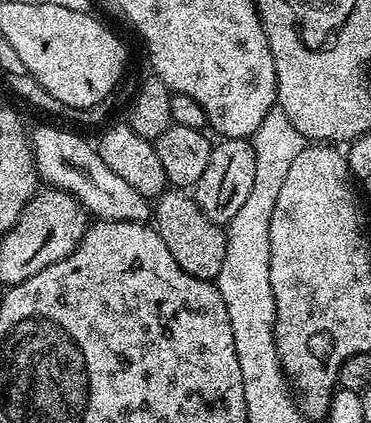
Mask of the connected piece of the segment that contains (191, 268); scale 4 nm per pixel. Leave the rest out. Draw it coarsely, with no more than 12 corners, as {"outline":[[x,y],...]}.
{"outline":[[192,195],[156,197],[171,258],[200,280],[223,270],[226,229]]}

